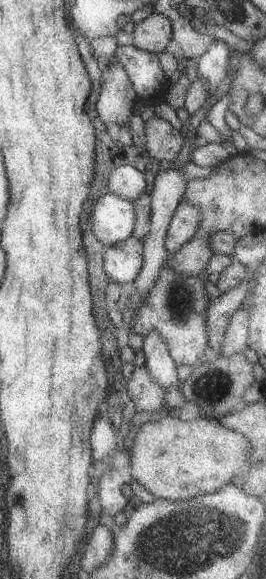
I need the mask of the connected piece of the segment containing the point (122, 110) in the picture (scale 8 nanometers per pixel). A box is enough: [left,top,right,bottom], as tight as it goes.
[95,59,137,127]

